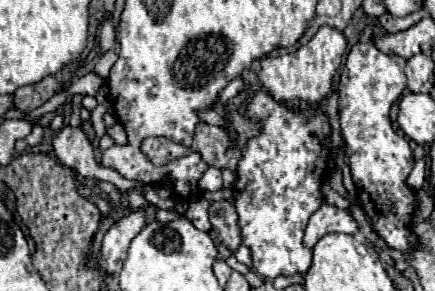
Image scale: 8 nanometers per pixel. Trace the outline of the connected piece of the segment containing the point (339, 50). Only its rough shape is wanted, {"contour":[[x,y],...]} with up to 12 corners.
{"contour":[[321,26],[297,52],[263,58],[257,76],[295,110],[331,92],[347,40]]}

